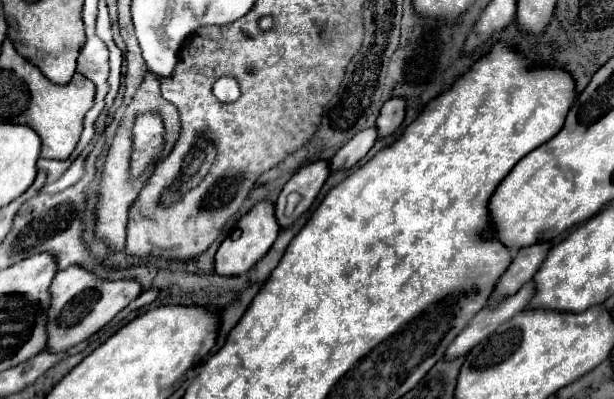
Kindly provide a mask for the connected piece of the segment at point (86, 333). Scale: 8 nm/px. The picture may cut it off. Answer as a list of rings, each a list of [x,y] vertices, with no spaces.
[[[72,265],[56,273],[50,291],[54,295],[54,303],[50,309],[50,341],[46,343],[46,347],[50,351],[64,351],[66,347],[88,339],[100,327],[104,327],[116,313],[120,313],[130,301],[134,301],[142,293],[142,285],[136,279],[100,279],[92,271],[80,265]]]

